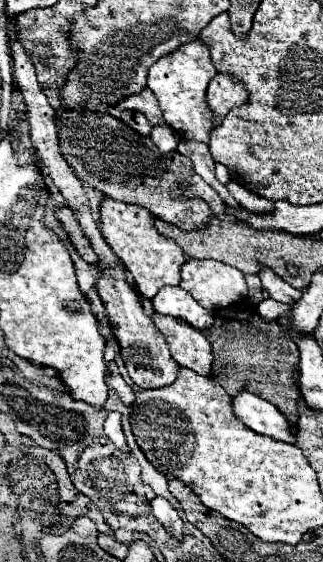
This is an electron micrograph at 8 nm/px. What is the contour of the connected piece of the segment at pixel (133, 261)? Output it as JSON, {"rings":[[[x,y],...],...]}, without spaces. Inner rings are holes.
{"rings":[[[105,198],[101,206],[101,232],[113,252],[121,258],[125,268],[133,274],[135,286],[141,296],[151,300],[159,292],[159,288],[179,284],[179,266],[181,262],[185,262],[185,254],[175,242],[163,238],[155,230],[153,214],[149,210]]]}

